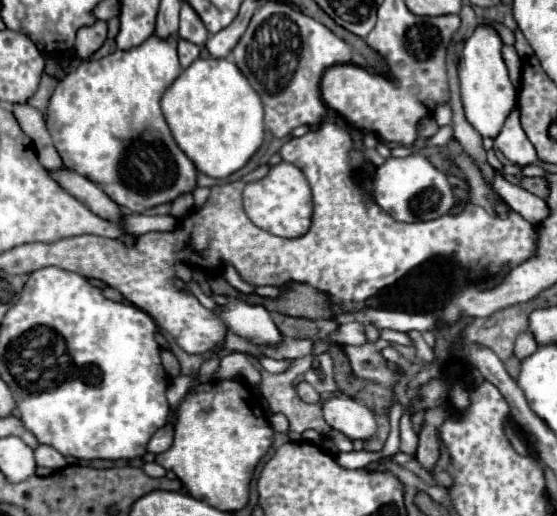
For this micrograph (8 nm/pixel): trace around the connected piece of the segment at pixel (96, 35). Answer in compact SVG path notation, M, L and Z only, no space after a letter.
M94 22L90 26L82 26L76 32L74 50L80 58L88 58L92 52L96 52L102 42L106 40L106 22Z

